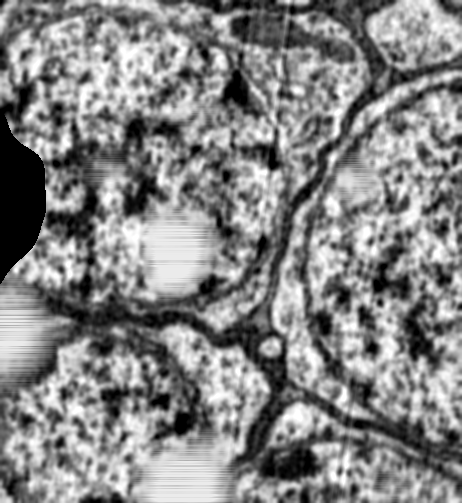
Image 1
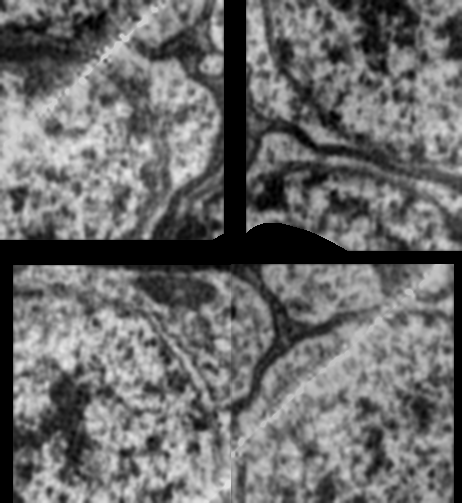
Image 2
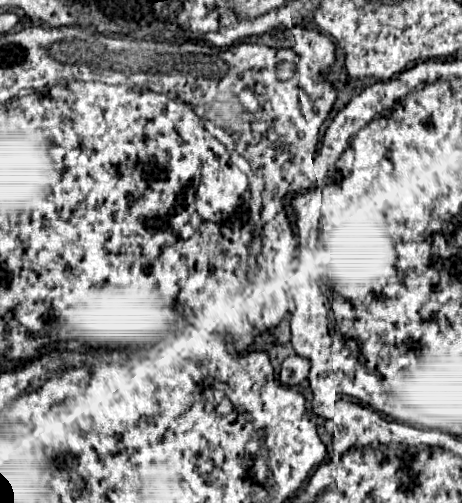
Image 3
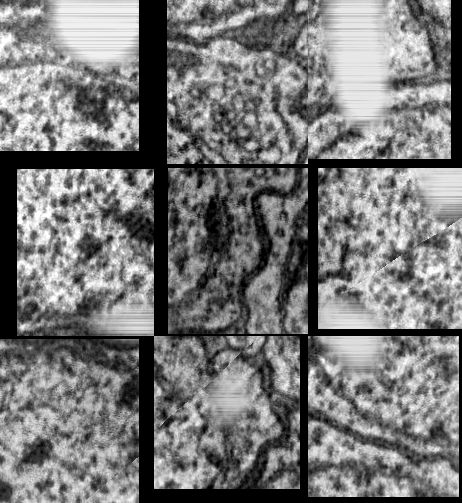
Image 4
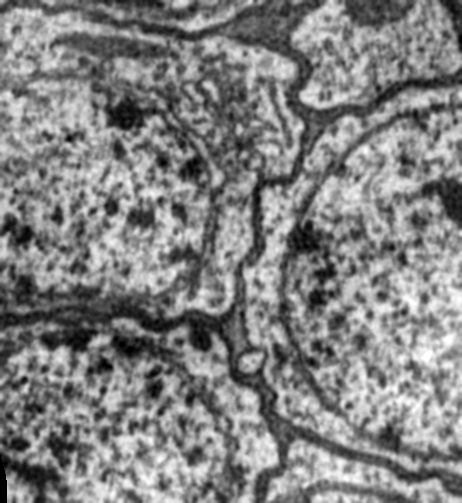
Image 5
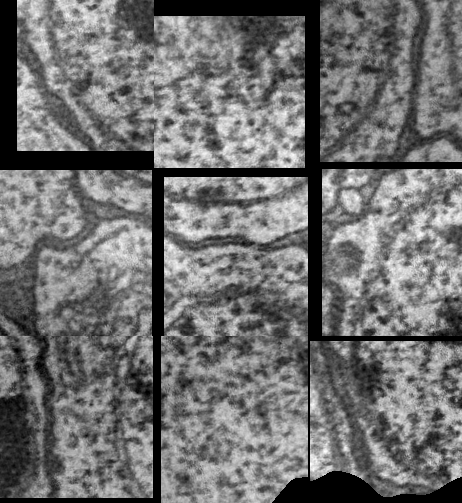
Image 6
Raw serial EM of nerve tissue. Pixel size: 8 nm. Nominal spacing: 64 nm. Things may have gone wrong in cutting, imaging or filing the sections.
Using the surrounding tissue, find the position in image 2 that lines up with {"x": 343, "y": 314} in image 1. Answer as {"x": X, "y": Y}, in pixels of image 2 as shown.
{"x": 304, "y": 39}

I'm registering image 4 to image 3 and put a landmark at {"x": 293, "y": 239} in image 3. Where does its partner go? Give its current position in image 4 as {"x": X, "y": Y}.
{"x": 267, "y": 238}

